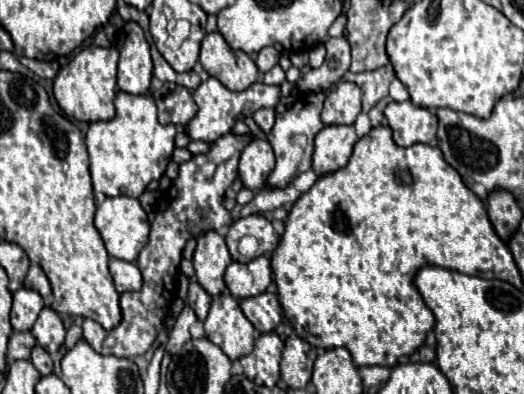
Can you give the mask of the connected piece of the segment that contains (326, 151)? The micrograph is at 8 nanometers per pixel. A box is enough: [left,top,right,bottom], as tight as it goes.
[312,125,358,177]

